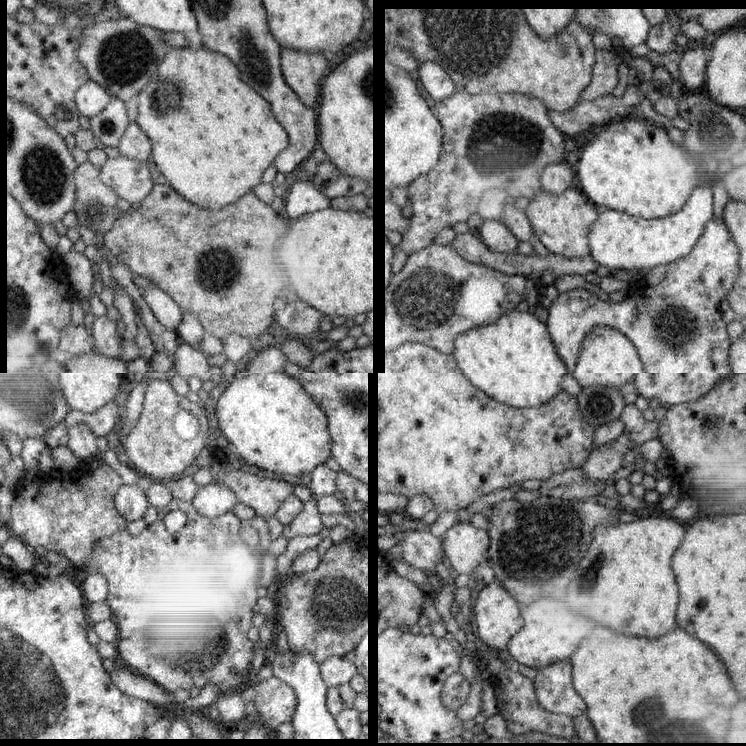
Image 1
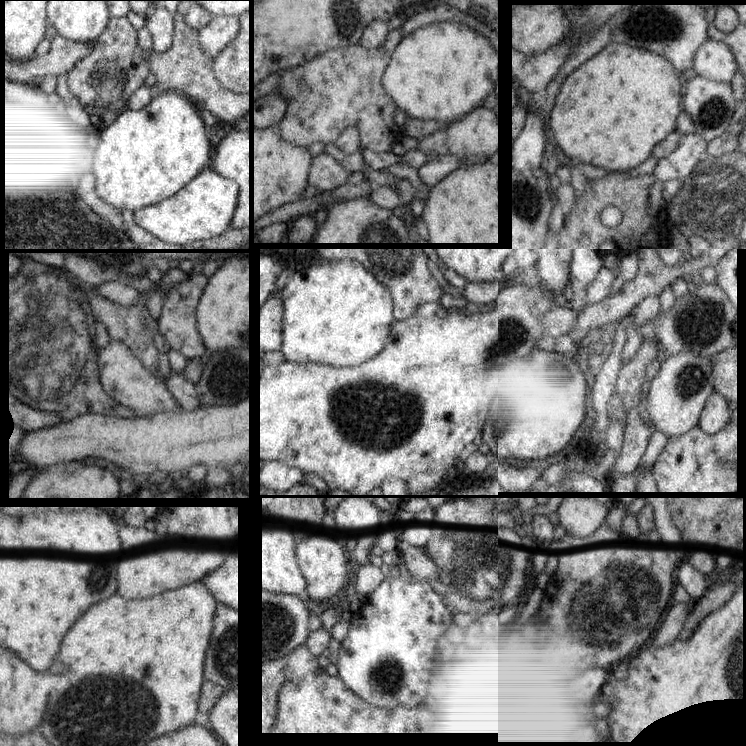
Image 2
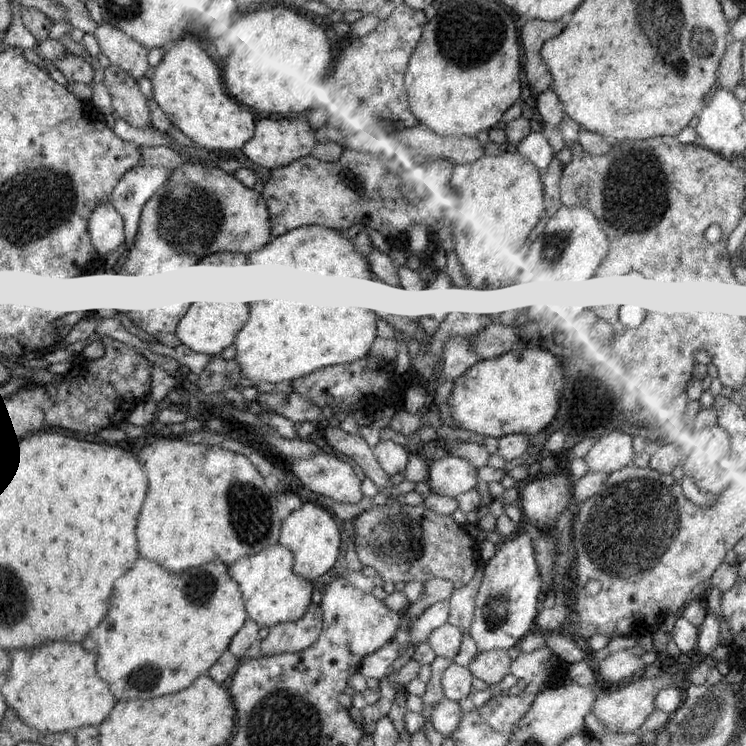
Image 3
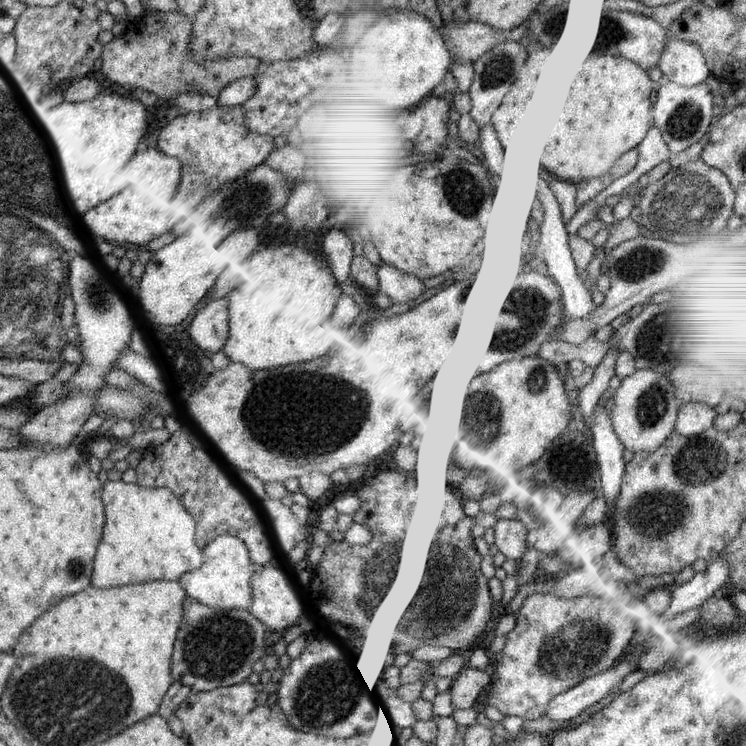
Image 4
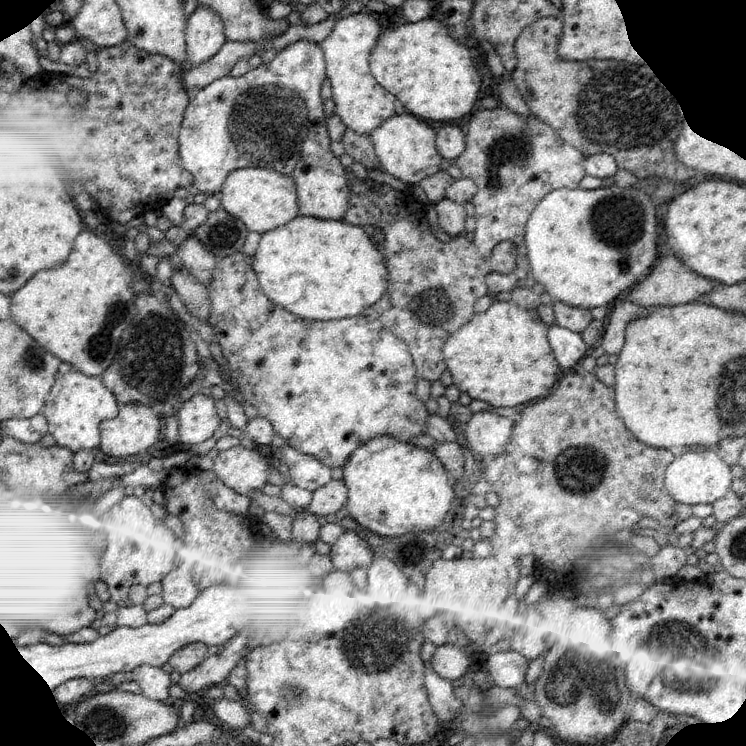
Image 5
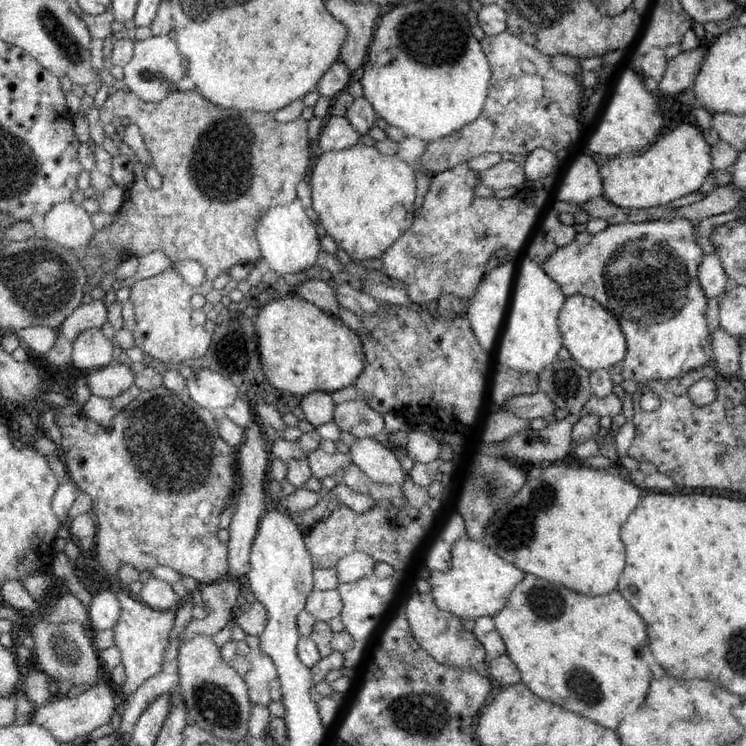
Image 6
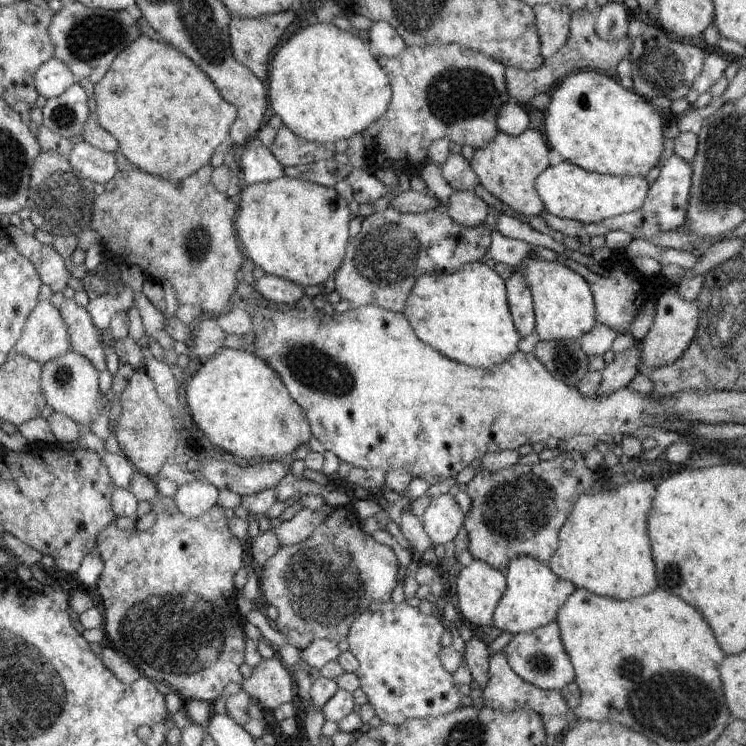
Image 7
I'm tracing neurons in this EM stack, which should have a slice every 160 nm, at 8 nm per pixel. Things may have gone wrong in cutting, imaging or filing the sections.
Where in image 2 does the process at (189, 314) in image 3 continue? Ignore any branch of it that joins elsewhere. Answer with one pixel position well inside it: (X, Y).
(241, 289)

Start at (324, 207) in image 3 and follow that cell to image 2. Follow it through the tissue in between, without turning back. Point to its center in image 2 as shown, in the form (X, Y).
(358, 229)

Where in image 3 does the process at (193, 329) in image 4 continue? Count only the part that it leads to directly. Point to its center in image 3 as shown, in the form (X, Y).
(203, 211)

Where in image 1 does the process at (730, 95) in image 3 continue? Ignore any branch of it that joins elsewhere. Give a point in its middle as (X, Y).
(129, 179)

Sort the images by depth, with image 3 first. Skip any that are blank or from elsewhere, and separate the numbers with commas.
3, 6, 5, 1, 7, 2, 4

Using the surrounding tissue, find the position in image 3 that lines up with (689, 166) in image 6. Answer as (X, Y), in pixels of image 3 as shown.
(170, 94)

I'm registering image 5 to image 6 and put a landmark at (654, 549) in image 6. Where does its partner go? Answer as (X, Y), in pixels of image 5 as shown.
(32, 244)

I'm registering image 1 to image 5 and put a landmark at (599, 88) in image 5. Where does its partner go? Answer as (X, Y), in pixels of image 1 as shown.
(502, 38)

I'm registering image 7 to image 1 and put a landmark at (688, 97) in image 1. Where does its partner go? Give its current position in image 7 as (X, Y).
(637, 46)

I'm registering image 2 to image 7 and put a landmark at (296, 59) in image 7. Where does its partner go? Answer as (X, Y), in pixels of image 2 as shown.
(470, 50)

